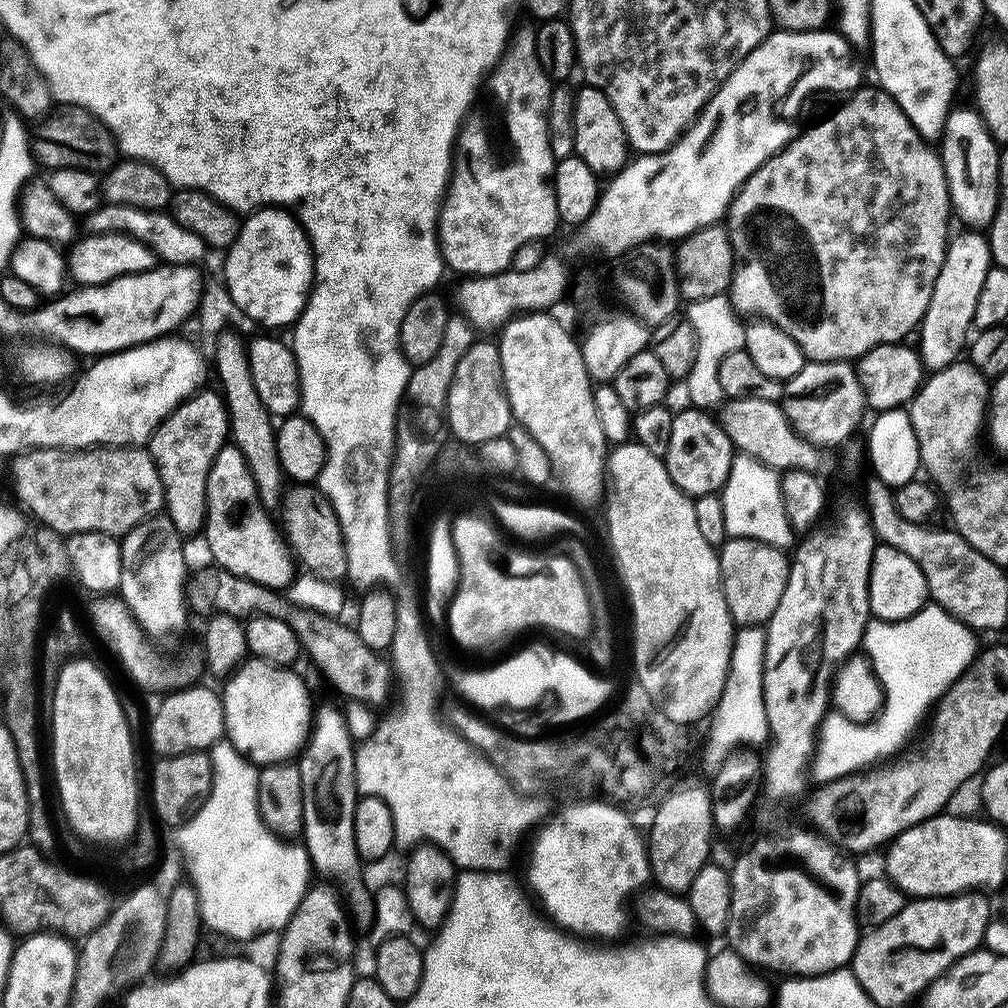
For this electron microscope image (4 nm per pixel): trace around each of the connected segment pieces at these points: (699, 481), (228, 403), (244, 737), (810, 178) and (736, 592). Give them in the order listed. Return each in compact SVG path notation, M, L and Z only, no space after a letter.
M693 406L686 408L685 412L673 415L666 465L681 492L692 498L710 496L719 493L728 481L734 449L723 427L717 421L715 424L707 411Z
M227 330L215 337L216 376L220 379L219 391L224 397L224 407L228 410L228 430L231 443L242 454L254 482L260 503L265 509L279 505L286 488L286 477L280 471L280 459L276 450L276 428L273 417L262 406L258 390L254 390L254 378L250 374L248 352L245 343L235 336L235 331Z
M248 658L227 677L228 685L222 688L227 743L235 746L253 765L291 761L308 743L314 723L314 703L308 697L307 686L292 671L288 666Z
M861 86L847 97L848 101L837 110L833 116L825 118L821 124L816 124L813 128L808 128L797 134L789 144L784 145L779 152L774 153L769 160L762 166L758 166L758 170L754 170L754 174L750 174L747 182L740 187L736 197L732 200L726 213L726 227L728 229L728 237L732 242L732 252L737 258L736 271L732 274L732 286L730 289L730 299L733 305L741 313L756 312L757 317L771 320L772 323L778 325L786 334L790 334L790 338L794 338L794 342L798 342L798 346L804 351L805 357L809 361L817 360L847 360L855 361L857 358L864 356L870 350L874 350L874 346L882 346L883 344L898 344L905 338L917 331L920 327L921 320L924 319L926 310L930 306L930 294L934 294L934 282L938 282L938 274L942 270L942 262L944 261L944 253L948 251L948 241L950 239L950 231L948 232L948 212L950 216L950 201L948 199L948 179L944 173L944 161L940 159L939 151L929 141L920 136L918 130L911 124L910 118L906 116L900 108L898 102L894 100L890 93L884 91L879 86L867 88Z
M745 536L729 538L719 545L720 585L726 598L726 606L732 615L733 625L764 626L772 619L778 602L788 585L790 560L781 549L766 542L751 540Z

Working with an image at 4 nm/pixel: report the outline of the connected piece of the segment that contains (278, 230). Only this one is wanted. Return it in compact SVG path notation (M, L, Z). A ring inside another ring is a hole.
M269 206L253 211L249 220L245 219L240 226L238 238L227 249L224 260L224 274L222 280L227 285L230 298L248 317L249 321L265 324L265 329L284 328L295 325L300 319L305 304L308 303L308 294L314 283L314 257L312 245L308 243L308 233L300 221L291 211L279 206Z

